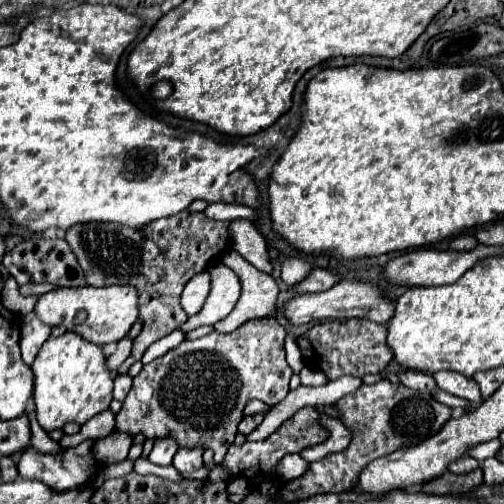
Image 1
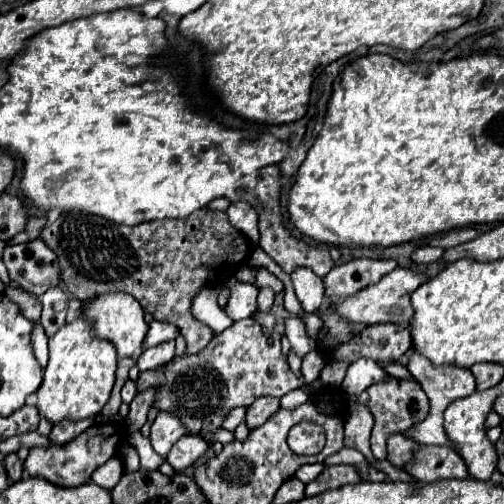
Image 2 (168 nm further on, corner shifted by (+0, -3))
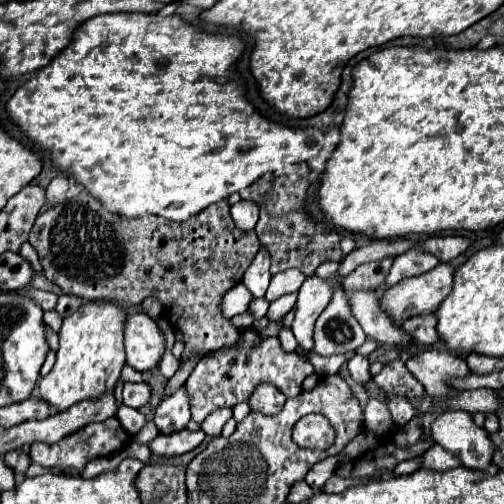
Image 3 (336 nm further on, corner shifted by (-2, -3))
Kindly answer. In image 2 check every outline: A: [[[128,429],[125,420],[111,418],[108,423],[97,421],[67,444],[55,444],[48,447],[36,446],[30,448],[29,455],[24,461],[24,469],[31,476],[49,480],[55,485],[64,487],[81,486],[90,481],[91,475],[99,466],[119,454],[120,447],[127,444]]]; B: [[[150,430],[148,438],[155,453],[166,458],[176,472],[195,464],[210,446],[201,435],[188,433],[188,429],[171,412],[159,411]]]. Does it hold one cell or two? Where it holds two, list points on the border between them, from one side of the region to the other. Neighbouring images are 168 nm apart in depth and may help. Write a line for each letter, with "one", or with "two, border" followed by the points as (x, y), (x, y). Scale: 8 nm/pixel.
A: one
B: two, border (187, 433), (168, 450), (166, 457)

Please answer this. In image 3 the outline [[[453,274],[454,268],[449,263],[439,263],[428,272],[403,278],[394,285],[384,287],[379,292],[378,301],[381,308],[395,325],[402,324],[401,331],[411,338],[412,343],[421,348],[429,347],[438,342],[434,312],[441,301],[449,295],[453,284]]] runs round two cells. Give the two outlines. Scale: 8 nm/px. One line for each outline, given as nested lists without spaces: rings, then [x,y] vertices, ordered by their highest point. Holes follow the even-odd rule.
[[[439,263],[428,272],[418,276],[403,278],[396,284],[384,287],[379,292],[378,301],[395,325],[402,324],[408,318],[434,313],[441,301],[449,295],[453,284],[454,268],[449,263]]]
[[[434,313],[428,316],[421,315],[408,318],[400,328],[402,332],[405,332],[411,338],[412,343],[421,348],[429,347],[438,342]]]

